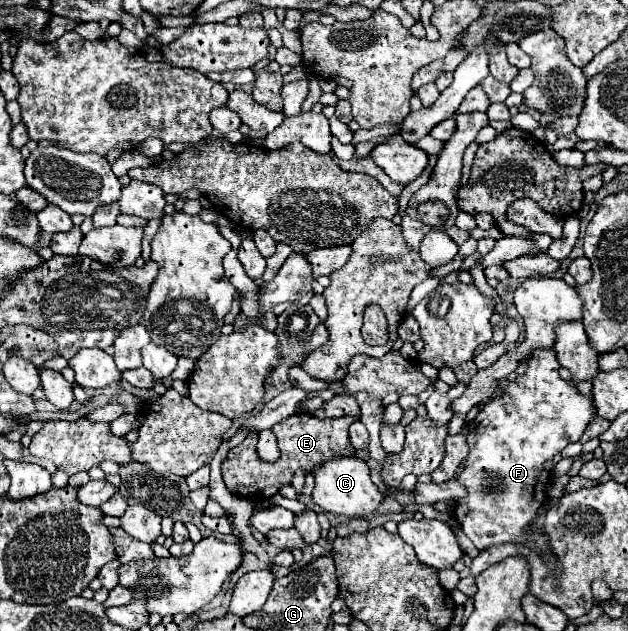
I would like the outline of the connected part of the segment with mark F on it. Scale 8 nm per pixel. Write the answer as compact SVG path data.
M555 348L533 352L527 358L527 372L523 376L517 376L515 382L509 382L507 378L499 380L503 394L491 398L483 406L479 416L467 424L469 456L457 480L467 488L469 494L457 502L453 512L457 522L461 524L461 530L475 544L477 550L483 550L499 542L525 542L531 548L539 548L547 554L547 546L549 546L547 536L539 532L527 532L529 524L537 518L537 510L545 500L545 492L549 484L549 472L543 468L543 462L551 460L567 444L577 442L585 432L587 424L597 416L593 400L589 396L583 396L575 384L565 382L559 376L559 368L561 364L555 358Z

